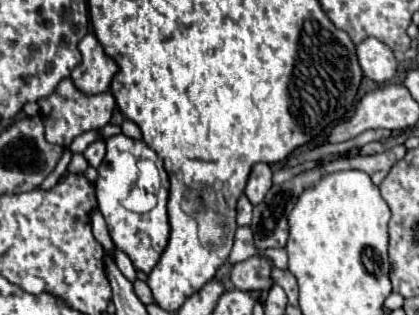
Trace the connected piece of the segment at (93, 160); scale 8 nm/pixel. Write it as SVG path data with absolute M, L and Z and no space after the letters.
M95 140L95 142L83 152L83 156L87 158L87 162L89 162L93 168L97 168L97 166L103 162L103 158L105 158L105 142L103 142L103 140Z

